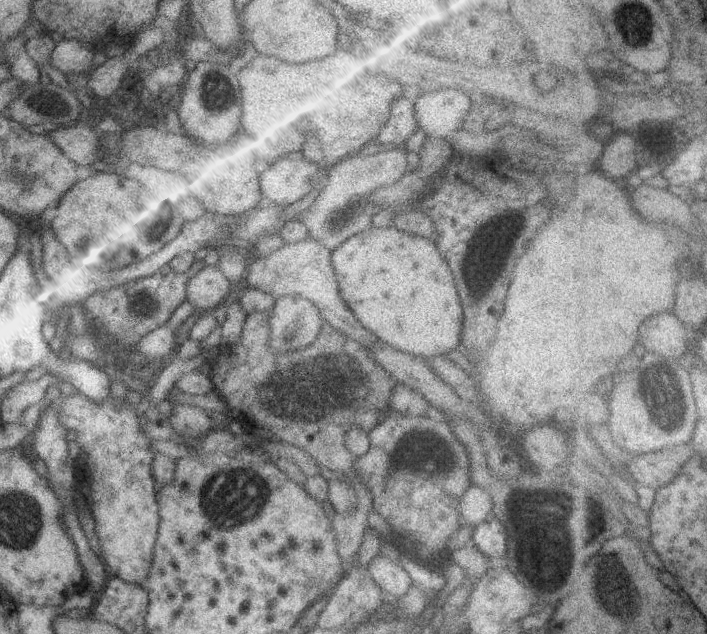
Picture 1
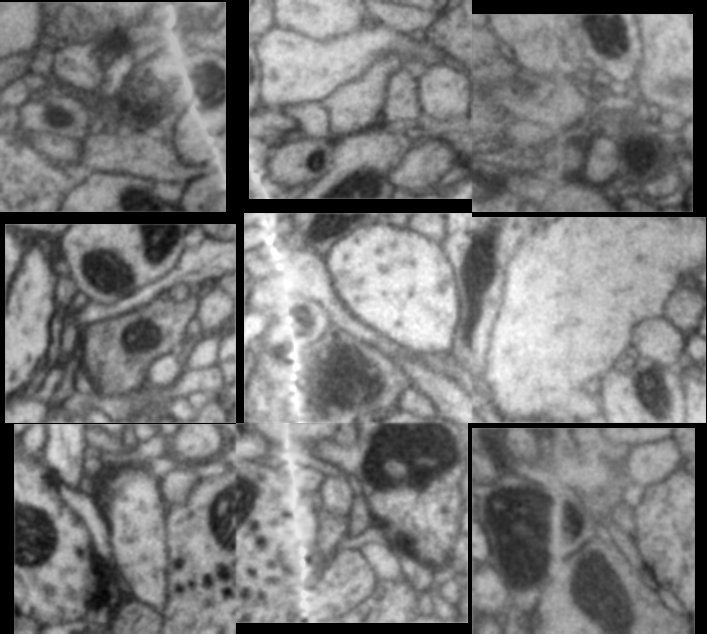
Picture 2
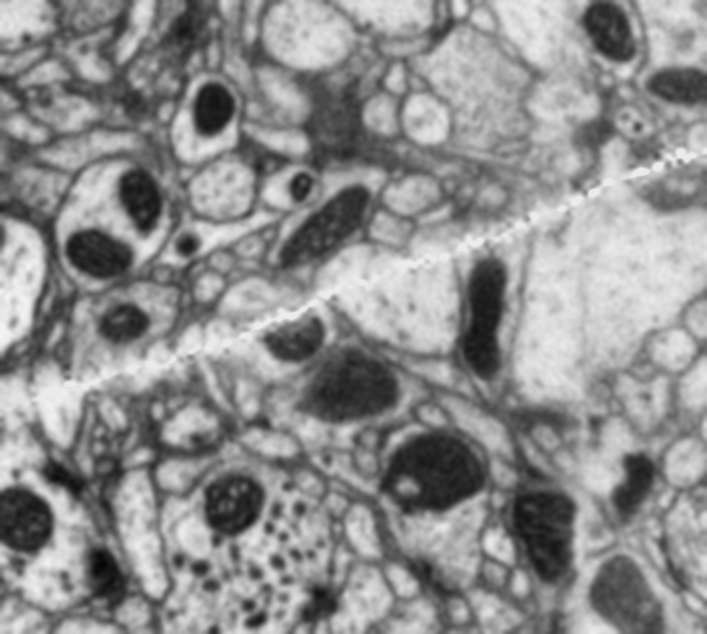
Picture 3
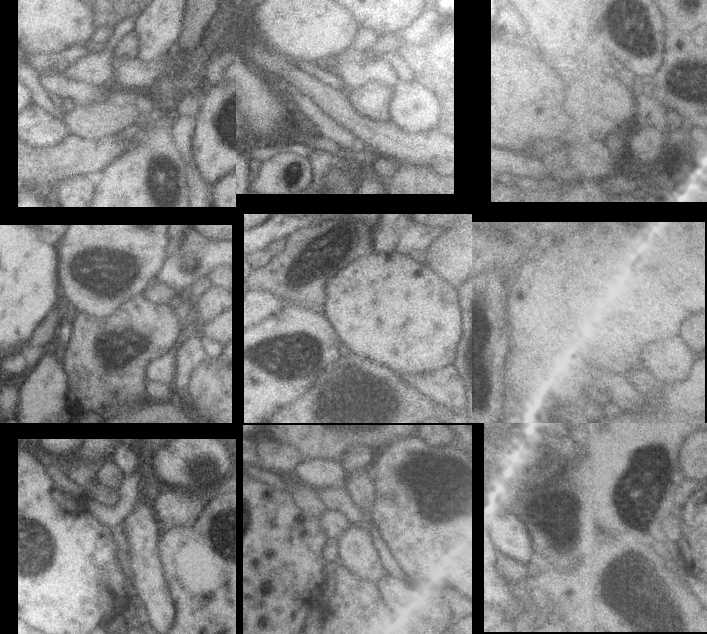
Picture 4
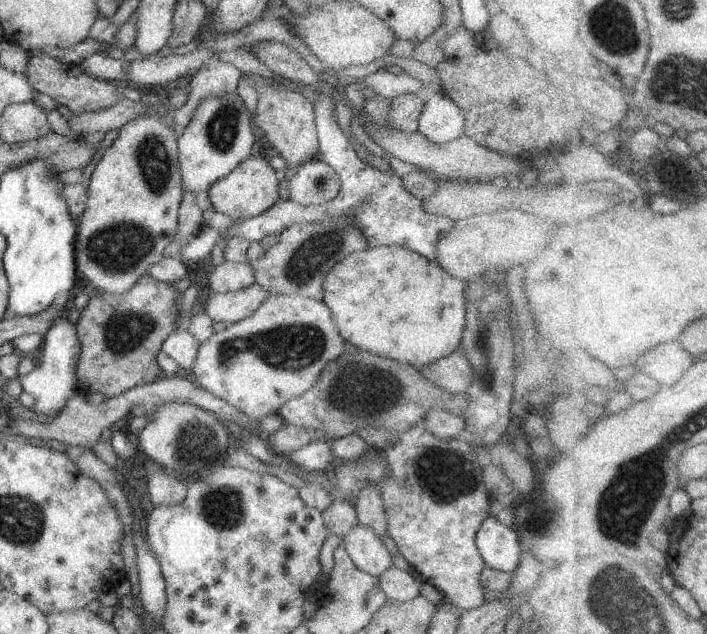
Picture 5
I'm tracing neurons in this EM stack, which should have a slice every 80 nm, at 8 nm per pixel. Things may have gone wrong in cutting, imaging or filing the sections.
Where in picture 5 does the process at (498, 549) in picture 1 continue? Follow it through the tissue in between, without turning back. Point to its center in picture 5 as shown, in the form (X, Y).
(499, 546)

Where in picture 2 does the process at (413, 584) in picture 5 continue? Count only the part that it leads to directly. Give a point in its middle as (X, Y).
(386, 567)

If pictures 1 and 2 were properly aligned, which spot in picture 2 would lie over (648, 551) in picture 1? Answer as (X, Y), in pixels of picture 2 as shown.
(628, 549)

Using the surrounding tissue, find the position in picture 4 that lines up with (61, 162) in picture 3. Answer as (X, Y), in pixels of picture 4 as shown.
(81, 162)

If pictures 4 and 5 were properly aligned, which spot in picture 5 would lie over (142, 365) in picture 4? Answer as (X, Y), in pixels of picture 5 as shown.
(153, 344)

